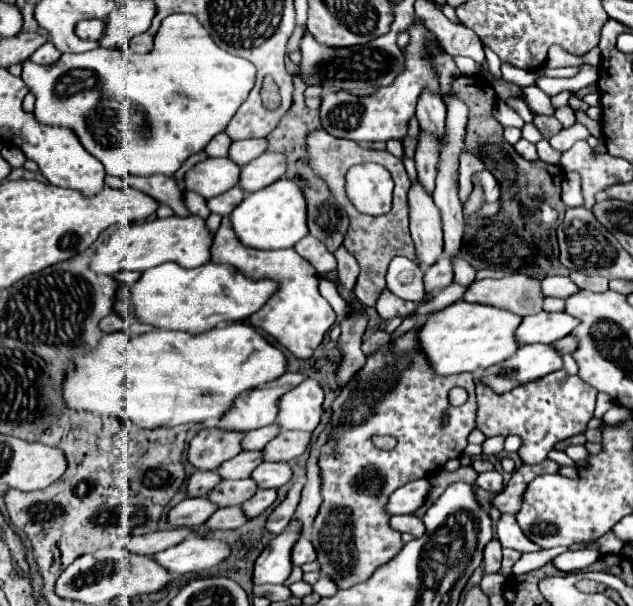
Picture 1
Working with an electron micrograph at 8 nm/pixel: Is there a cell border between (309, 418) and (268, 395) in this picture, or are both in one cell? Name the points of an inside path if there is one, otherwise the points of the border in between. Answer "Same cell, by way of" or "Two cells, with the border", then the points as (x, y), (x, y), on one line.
Two cells, with the border (276, 423), (278, 401), (289, 390), (295, 389), (295, 386), (298, 386), (306, 379)

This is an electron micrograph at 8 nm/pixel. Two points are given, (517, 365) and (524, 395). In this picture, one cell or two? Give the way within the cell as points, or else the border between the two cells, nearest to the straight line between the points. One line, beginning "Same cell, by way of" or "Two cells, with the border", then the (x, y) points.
Two cells, with the border (496, 394), (510, 392), (519, 386), (523, 386), (523, 384), (527, 384), (527, 382), (534, 382), (548, 374)

